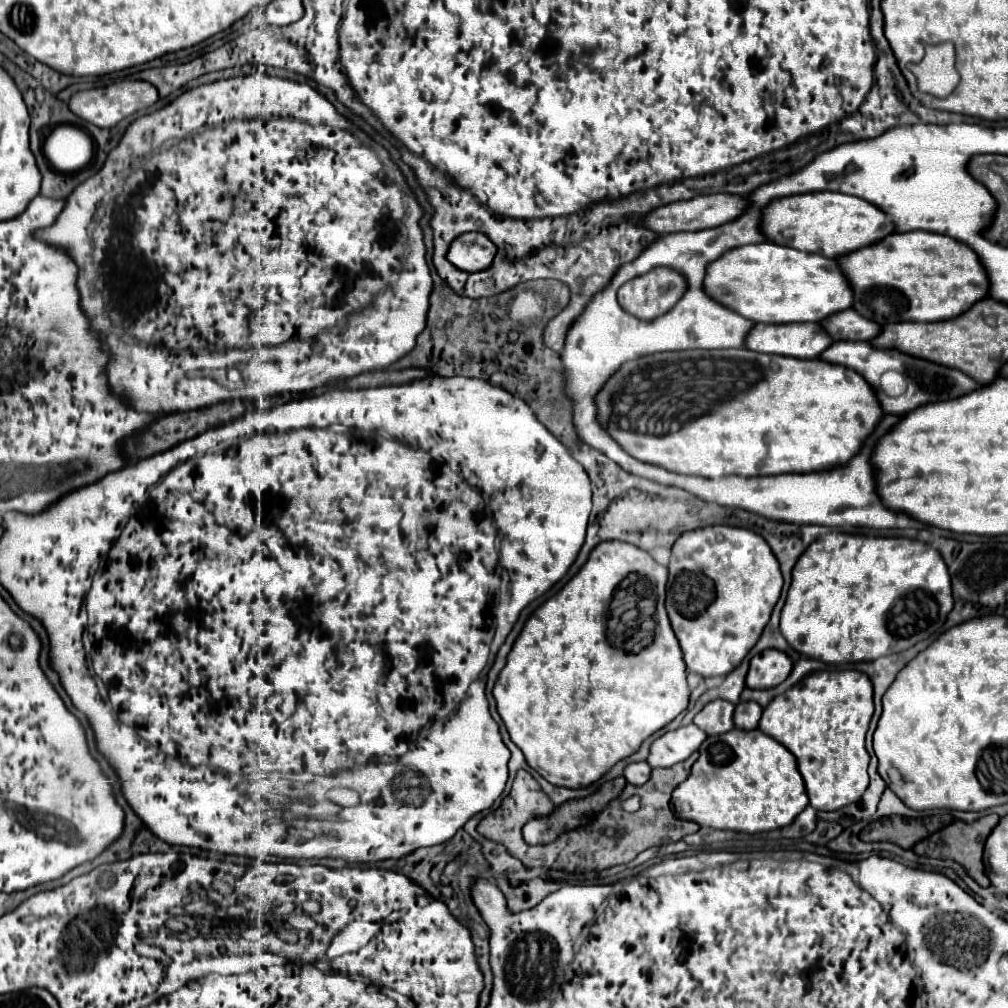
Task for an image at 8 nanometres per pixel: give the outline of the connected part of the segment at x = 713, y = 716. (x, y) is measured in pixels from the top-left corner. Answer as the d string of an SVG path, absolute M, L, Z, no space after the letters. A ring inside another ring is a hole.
M714 700L710 704L706 704L694 718L694 724L698 728L702 728L708 736L716 736L716 734L724 734L728 730L734 728L732 722L732 714L734 714L734 704L726 702L726 700Z

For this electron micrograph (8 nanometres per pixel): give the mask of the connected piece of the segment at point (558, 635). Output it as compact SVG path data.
M620 540L600 542L600 546L590 552L590 558L580 572L526 620L508 654L508 664L494 686L494 698L512 742L524 752L528 766L550 784L564 788L590 786L616 762L638 752L648 736L686 710L690 688L686 682L682 650L666 616L667 581L668 568L660 566L646 550Z

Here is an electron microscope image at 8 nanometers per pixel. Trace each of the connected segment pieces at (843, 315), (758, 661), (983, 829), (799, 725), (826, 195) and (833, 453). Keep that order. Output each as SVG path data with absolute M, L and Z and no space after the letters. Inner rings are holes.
M852 308L832 314L826 320L822 320L820 324L826 328L826 332L834 340L872 340L882 330L880 324L866 320Z
M770 648L762 654L756 654L750 660L750 670L746 676L748 688L774 688L788 678L792 672L792 660L786 652Z
M986 814L986 816L978 818L978 820L972 822L972 824L966 824L966 822L956 820L956 822L948 824L948 826L944 826L942 830L934 832L934 834L928 836L926 840L918 842L918 844L914 846L914 852L916 852L916 854L924 854L924 856L932 856L932 858L938 858L938 856L940 856L940 858L950 858L950 860L962 864L962 866L966 868L966 872L968 872L980 886L990 886L990 880L988 880L988 876L986 876L986 872L984 872L984 864L982 864L982 850L984 850L984 842L986 842L988 834L990 834L992 828L998 824L998 820L1000 820L998 814Z
M820 670L808 674L796 686L786 690L784 694L776 696L762 714L760 730L774 740L780 740L798 760L798 770L806 782L810 804L816 810L840 810L858 798L868 788L868 762L870 754L864 746L864 736L870 726L870 718L874 714L872 702L872 682L864 672L858 670Z
M810 192L770 202L764 210L762 232L770 242L838 258L886 238L894 232L894 224L888 214L862 198L840 192Z
M746 348L742 350L682 350L682 352L664 352L664 354L652 354L646 358L640 358L636 362L626 362L600 390L596 396L598 404L598 422L610 436L634 458L640 458L642 462L650 462L656 466L662 466L676 474L688 474L688 476L702 476L702 478L716 478L726 474L736 476L770 476L770 474L806 474L816 470L832 470L832 466L840 466L840 462L848 462L854 454L860 452L864 440L874 432L878 422L882 420L884 412L876 398L876 390L870 388L870 384L854 370L840 366L840 364L828 364L824 360L796 360L788 356L770 356L760 352L750 352Z

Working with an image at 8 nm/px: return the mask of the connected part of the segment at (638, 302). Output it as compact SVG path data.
M662 266L626 282L618 292L618 302L630 314L642 320L654 320L684 296L686 286L684 276Z

